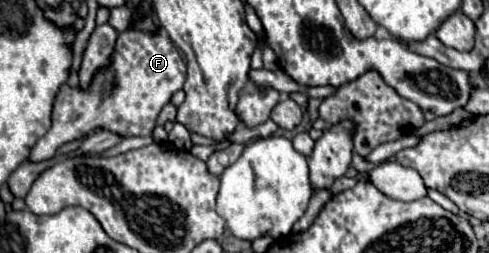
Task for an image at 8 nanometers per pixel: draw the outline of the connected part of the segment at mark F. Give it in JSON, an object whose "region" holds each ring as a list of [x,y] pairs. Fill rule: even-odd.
{"region":[[[133,29],[119,33],[111,69],[99,71],[87,91],[61,85],[53,105],[53,125],[41,139],[37,139],[27,161],[41,163],[53,159],[61,145],[75,141],[99,127],[123,137],[151,135],[161,107],[167,105],[171,95],[183,87],[185,75],[187,67],[181,59],[181,53],[163,29],[157,35]]]}

